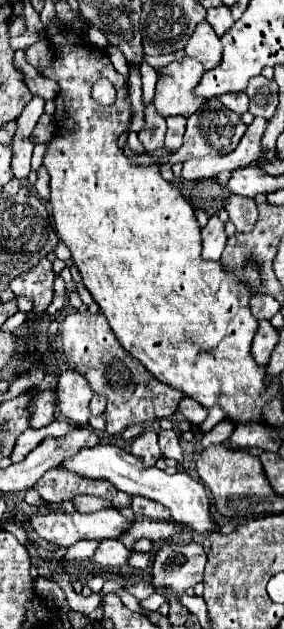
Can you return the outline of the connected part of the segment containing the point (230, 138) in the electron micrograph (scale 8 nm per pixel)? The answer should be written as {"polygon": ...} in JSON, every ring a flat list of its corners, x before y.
{"polygon":[[209,99,209,101,205,101,205,105,201,107,201,111,195,111,195,113,187,119,187,131,185,131,185,135,183,135,183,145,181,145,177,151,173,151,173,153,169,153,169,155,165,155,165,157,147,157,147,153,143,153,143,155,133,155,131,161,133,161,133,163,139,163,139,165,147,165,147,163,149,163,149,165,155,165,155,163,159,163,159,165,161,165,161,163,171,163,171,165,175,165,175,163,183,163,183,161,191,159,191,157,225,155,225,153,233,151,233,147,237,147,237,143,241,141,245,129,247,129,247,125,241,121,241,117,239,117,237,113,233,113,233,111,229,111,225,105,221,105,219,99]]}

